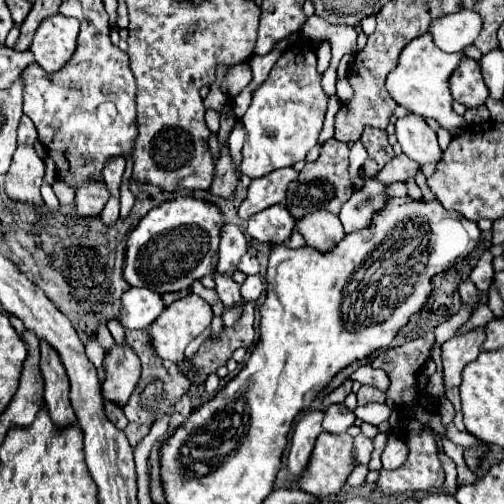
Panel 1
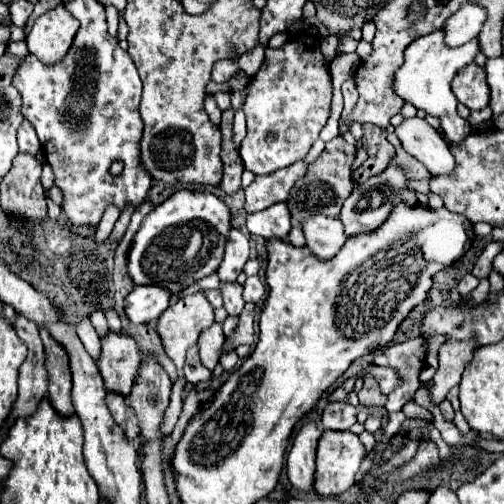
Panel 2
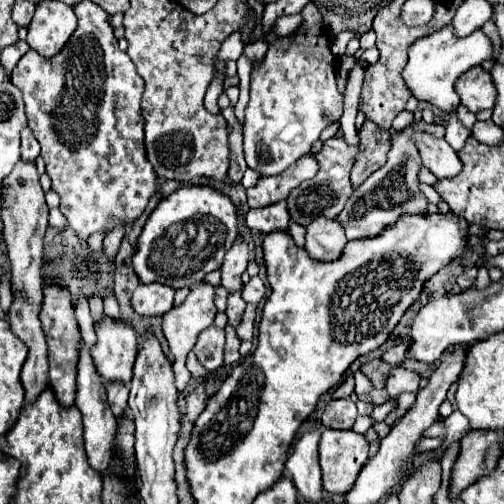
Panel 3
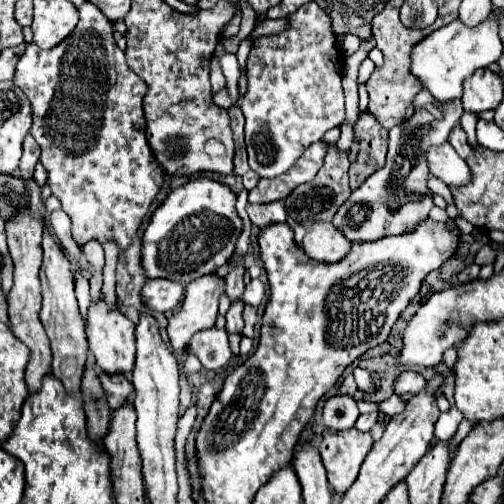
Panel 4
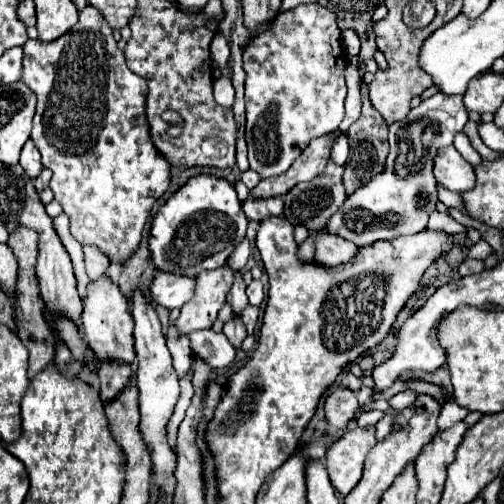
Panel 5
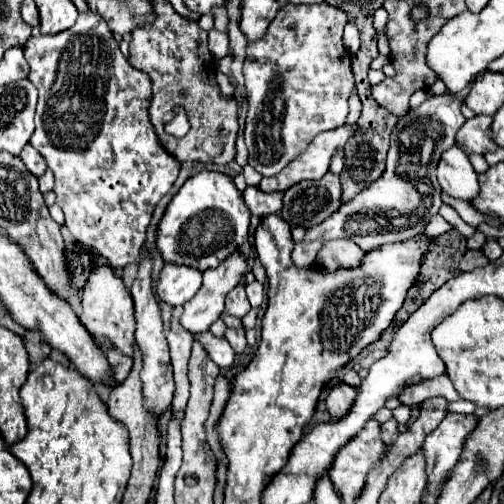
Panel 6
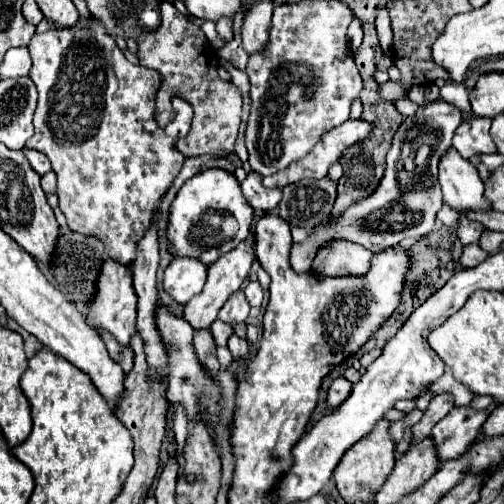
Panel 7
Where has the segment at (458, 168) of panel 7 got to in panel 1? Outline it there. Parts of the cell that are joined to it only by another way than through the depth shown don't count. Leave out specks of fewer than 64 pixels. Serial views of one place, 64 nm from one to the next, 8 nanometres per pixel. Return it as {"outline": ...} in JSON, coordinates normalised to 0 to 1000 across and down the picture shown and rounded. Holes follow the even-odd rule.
{"outline":[[[810,226],[786,238],[786,274],[798,302],[829,325],[869,325],[877,317],[877,298],[869,294],[865,262],[845,246],[837,230]]]}

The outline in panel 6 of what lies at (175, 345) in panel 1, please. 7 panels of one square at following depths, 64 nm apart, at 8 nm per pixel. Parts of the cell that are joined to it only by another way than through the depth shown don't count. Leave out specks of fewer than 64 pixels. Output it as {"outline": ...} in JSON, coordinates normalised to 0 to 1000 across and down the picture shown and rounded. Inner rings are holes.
{"outline":[[[464,500],[433,532],[409,536],[405,560],[389,587],[365,603],[357,643],[377,663],[393,663],[417,651],[425,635],[444,619],[448,583],[484,552],[488,512],[476,500]]]}

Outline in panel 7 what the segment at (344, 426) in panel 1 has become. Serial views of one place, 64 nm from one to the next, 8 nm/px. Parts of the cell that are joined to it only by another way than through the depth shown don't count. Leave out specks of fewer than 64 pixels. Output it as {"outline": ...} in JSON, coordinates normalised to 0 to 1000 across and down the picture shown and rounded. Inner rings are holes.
{"outline":[[[667,750],[651,774],[651,794],[647,794],[655,813],[667,813],[690,790],[690,778],[698,778],[698,762],[687,750]]]}

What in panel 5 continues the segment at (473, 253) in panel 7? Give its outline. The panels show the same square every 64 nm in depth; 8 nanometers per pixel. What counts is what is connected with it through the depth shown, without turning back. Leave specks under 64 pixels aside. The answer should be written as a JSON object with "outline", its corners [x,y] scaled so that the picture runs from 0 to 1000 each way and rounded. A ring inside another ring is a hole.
{"outline":[[[929,512],[929,516],[913,528],[909,544],[913,544],[913,548],[933,548],[933,544],[944,544],[944,540],[956,540],[956,536],[960,536],[960,520]]]}

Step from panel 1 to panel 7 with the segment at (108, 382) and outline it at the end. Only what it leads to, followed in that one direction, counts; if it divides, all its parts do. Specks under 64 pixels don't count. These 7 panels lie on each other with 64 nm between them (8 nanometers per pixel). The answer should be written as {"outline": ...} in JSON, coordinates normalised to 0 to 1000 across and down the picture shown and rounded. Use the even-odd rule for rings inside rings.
{"outline":[[[210,516],[202,524],[198,536],[198,556],[190,556],[190,587],[183,587],[183,595],[175,599],[175,611],[163,611],[163,627],[171,631],[171,639],[190,651],[190,655],[210,655],[218,659],[238,687],[254,687],[258,671],[270,663],[270,583],[262,571],[262,548],[254,544],[254,528],[242,528],[226,516]]]}

